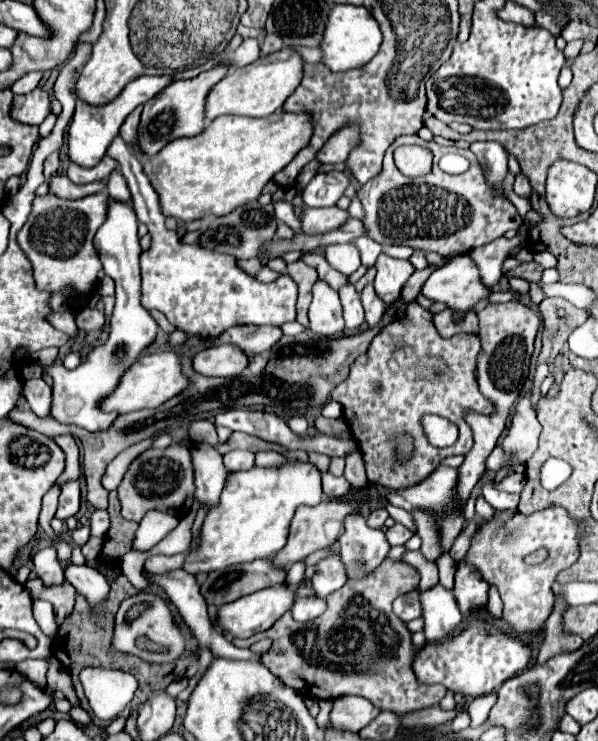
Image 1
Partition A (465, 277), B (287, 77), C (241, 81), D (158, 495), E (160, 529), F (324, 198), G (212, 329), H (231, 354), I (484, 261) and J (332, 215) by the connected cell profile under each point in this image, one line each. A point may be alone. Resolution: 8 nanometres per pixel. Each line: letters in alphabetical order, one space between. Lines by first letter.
A
B C
D
E
F
G
H
I
J

